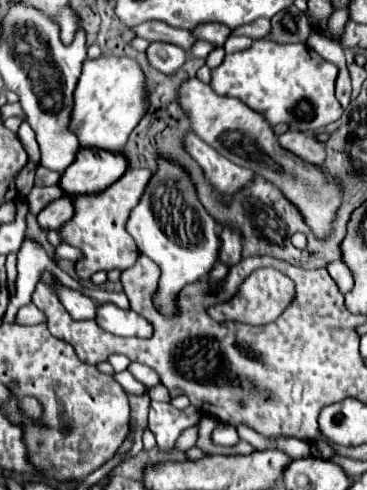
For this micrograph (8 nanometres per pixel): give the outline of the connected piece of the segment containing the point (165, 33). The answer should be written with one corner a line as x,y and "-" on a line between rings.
141,22
137,26
131,28
139,38
145,38
147,42
171,42
171,44
179,44
185,52
191,48
191,42
195,42
195,38
191,36
189,30
181,30
181,28
173,28
173,26
167,26
165,22

